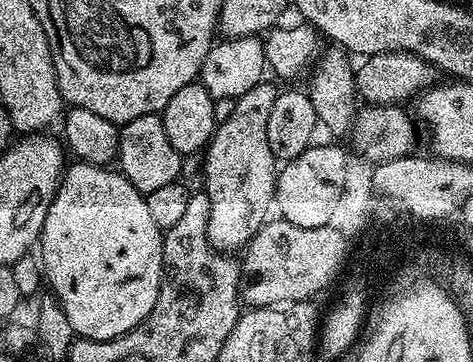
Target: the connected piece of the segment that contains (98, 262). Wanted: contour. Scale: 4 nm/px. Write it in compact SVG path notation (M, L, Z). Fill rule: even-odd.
M74 164L66 166L63 179L59 182L59 190L55 192L55 198L49 203L49 215L45 215L43 233L39 236L37 249L38 252L43 252L43 257L41 256L41 269L45 274L46 284L47 281L51 284L49 286L50 292L54 294L56 300L59 301L59 305L64 309L64 313L68 316L69 322L72 323L76 334L79 337L91 337L94 341L104 341L105 339L119 337L122 333L128 333L130 329L137 327L147 318L149 311L153 311L153 307L157 303L159 285L165 279L163 233L157 227L157 223L153 223L153 219L149 215L146 196L137 192L133 187L133 183L129 183L129 179L124 177L122 173L105 165Z

